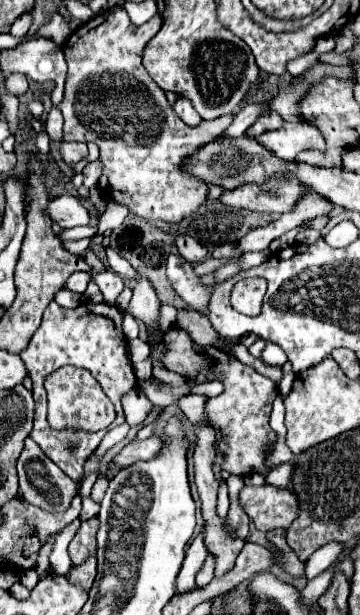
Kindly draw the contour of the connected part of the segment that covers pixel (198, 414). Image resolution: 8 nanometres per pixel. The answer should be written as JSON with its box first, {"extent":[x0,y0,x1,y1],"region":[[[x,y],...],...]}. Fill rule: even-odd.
{"extent":[178,395,212,427],"region":[[[188,395],[188,397],[182,397],[178,403],[180,411],[188,417],[188,421],[192,425],[210,425],[212,427],[212,421],[206,413],[206,397],[204,395]]]}

